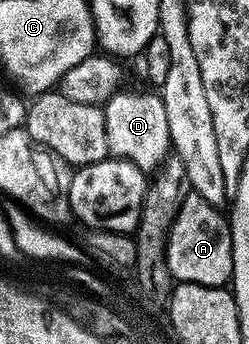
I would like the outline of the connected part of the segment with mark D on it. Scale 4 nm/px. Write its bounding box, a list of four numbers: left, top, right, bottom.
[103,90,172,174]

